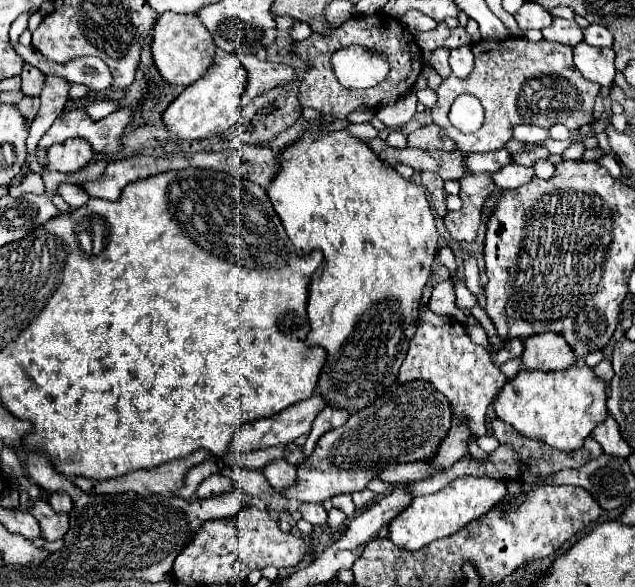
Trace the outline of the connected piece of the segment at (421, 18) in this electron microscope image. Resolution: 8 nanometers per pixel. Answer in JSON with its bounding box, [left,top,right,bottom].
[400,10,436,36]

